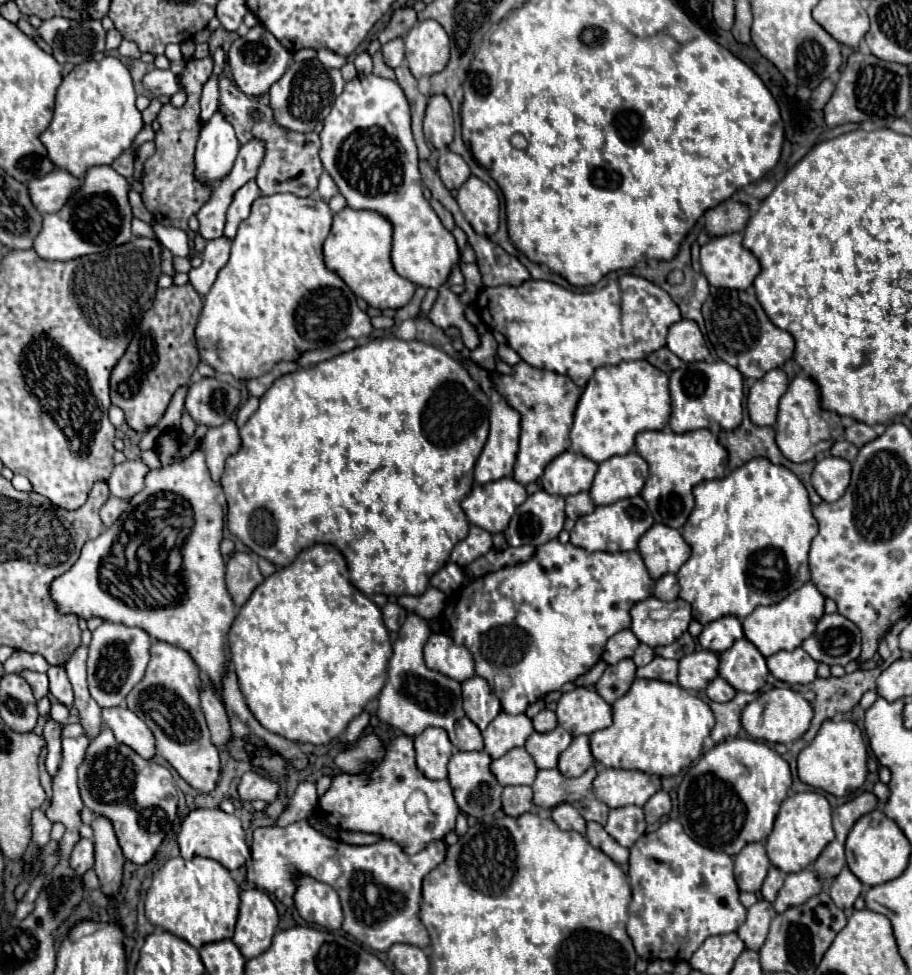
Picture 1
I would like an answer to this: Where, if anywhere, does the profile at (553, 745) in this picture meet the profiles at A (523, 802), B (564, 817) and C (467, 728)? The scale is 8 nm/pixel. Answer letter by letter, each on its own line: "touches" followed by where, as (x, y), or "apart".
A: apart
B: apart
C: apart

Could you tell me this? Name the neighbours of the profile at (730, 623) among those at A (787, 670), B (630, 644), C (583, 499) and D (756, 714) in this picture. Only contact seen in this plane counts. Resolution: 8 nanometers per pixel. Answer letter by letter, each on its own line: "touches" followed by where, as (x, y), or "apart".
A: apart
B: apart
C: apart
D: apart

